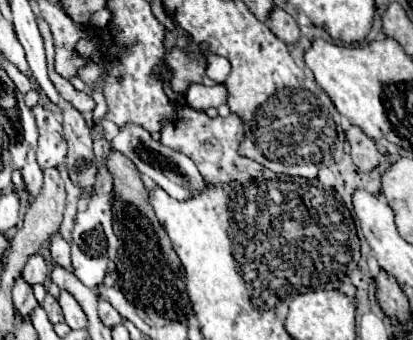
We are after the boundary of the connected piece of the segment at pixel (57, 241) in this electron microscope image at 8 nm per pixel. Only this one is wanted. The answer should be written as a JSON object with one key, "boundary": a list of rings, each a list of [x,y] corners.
{"boundary":[[[54,233],[50,237],[50,253],[58,265],[70,267],[70,245],[64,241],[64,237],[60,233]]]}

